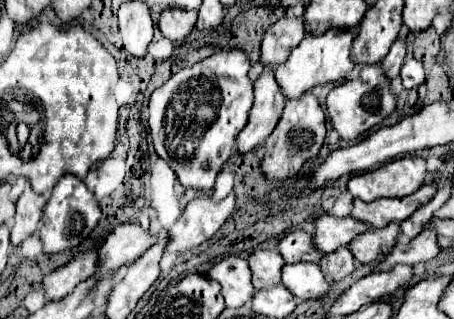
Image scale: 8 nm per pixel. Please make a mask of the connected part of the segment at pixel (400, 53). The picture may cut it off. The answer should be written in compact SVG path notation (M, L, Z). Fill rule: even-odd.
M396 40L388 52L388 56L382 62L382 68L386 72L388 78L396 78L400 72L400 66L404 64L404 56L406 56L406 42L404 40Z

